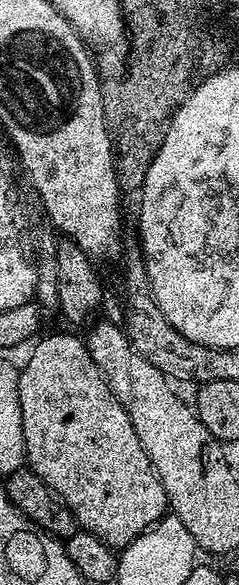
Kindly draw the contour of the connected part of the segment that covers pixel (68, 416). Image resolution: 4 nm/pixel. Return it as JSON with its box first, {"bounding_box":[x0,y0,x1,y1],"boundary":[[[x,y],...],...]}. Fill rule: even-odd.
{"bounding_box":[18,336,169,550],"boundary":[[[48,336],[45,340],[39,340],[35,341],[37,344],[36,349],[32,352],[32,357],[25,362],[24,368],[22,364],[19,369],[18,398],[22,406],[22,434],[24,435],[24,455],[27,467],[31,468],[34,474],[38,474],[38,478],[42,478],[42,482],[46,482],[46,486],[50,486],[56,491],[60,500],[72,511],[77,525],[83,531],[92,532],[98,538],[102,538],[102,542],[106,542],[113,550],[123,550],[127,548],[131,540],[135,540],[143,532],[163,521],[160,519],[163,518],[164,512],[166,516],[169,511],[166,490],[162,490],[162,482],[152,468],[150,458],[130,422],[128,412],[118,402],[118,398],[114,398],[110,386],[104,380],[104,374],[98,370],[98,366],[94,366],[94,358],[90,358],[87,343],[81,337],[79,340],[76,336]]]}

